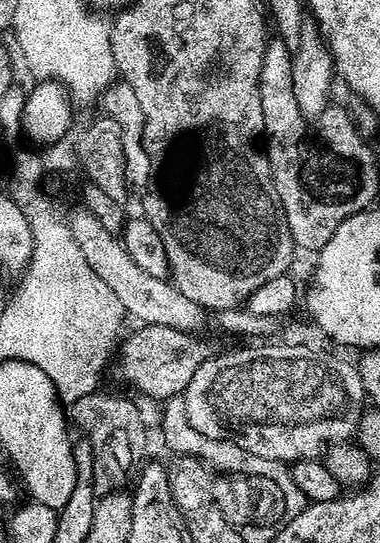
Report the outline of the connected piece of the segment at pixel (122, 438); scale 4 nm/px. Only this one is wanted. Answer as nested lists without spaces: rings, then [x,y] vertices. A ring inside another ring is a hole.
[[[98,391],[83,395],[83,399],[72,402],[67,413],[72,424],[75,423],[81,428],[78,429],[80,436],[90,441],[91,451],[94,452],[94,494],[100,498],[108,493],[124,490],[129,481],[129,472],[133,468],[136,470],[142,464],[141,457],[146,456],[147,427],[141,418],[140,407],[125,397]]]

